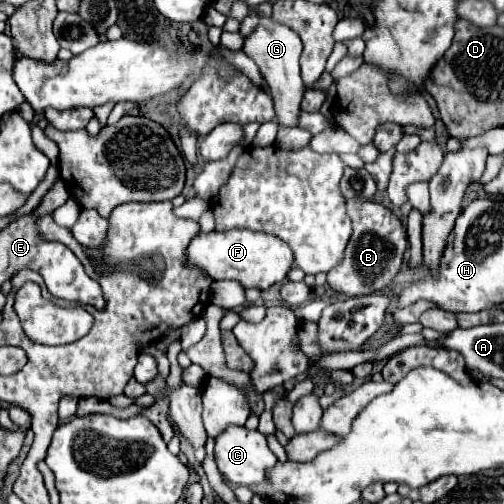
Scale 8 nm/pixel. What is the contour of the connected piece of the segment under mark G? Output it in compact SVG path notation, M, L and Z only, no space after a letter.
M271 17L261 19L257 29L245 39L243 51L257 63L261 75L263 75L263 87L271 95L275 103L275 113L277 113L277 123L281 127L297 127L297 117L301 115L301 97L305 93L305 85L301 81L301 71L299 71L299 55L303 51L303 43L299 35L281 25L275 23Z

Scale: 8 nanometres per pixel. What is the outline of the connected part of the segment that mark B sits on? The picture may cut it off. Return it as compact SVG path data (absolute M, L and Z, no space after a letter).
M347 201L347 211L353 221L353 235L345 249L345 259L327 275L327 283L335 293L343 295L369 295L387 289L397 277L405 251L407 251L407 231L401 219L387 207L375 201Z

